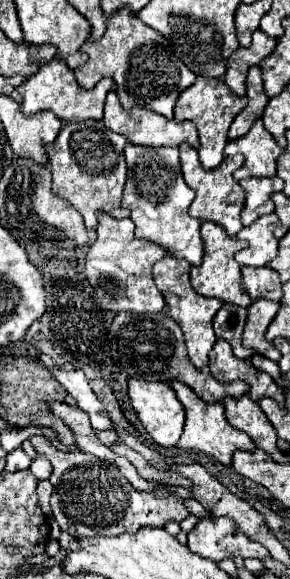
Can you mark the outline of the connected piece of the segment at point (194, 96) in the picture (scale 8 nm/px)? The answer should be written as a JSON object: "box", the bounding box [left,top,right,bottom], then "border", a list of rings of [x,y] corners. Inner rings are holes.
{"box":[174,76,246,170],"border":[[[202,76],[196,78],[196,82],[184,90],[176,102],[174,108],[174,120],[184,122],[190,120],[196,124],[198,134],[200,134],[200,162],[204,170],[214,170],[222,162],[222,150],[228,142],[228,128],[232,120],[246,108],[246,96],[234,96],[234,92],[222,82],[222,80],[206,80]]]}

